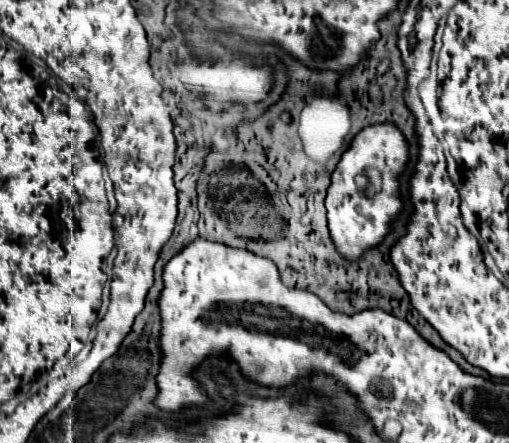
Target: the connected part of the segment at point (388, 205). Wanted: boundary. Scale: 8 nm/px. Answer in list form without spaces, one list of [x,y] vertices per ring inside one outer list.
[[[392,122],[372,124],[360,130],[350,148],[342,154],[326,194],[328,228],[336,250],[350,262],[358,262],[368,250],[382,244],[392,222],[404,210],[400,176],[408,162],[408,142]]]

